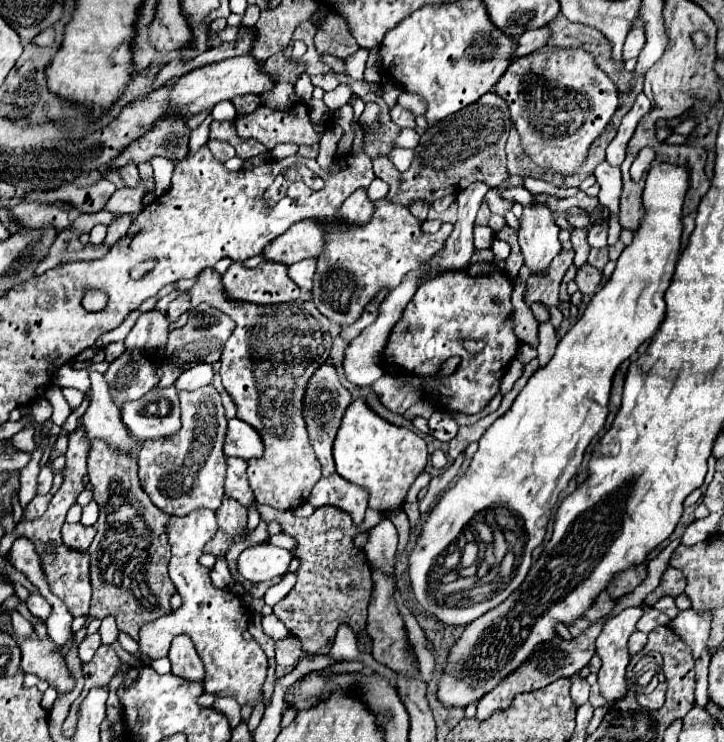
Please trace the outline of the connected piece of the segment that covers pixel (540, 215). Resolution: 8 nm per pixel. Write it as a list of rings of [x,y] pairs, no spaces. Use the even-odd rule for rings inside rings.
[[[545,205],[533,209],[525,207],[519,225],[519,247],[525,267],[529,267],[531,273],[547,273],[551,261],[561,253],[561,243],[557,239],[561,229],[553,221],[551,211]]]

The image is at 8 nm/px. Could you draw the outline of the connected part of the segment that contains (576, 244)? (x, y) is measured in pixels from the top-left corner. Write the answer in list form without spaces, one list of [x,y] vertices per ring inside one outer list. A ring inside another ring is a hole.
[[[573,229],[571,231],[571,245],[577,251],[575,253],[575,267],[583,265],[589,255],[589,243],[587,243],[587,231],[583,229]]]

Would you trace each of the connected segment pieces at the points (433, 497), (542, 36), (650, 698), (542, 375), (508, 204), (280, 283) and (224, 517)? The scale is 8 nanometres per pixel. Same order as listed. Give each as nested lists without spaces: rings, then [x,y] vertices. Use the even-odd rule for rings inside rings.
[[[464,451],[455,459],[444,473],[433,477],[429,484],[425,497],[419,502],[420,514],[428,513],[429,508],[436,502],[437,498],[445,492],[459,474],[460,467],[464,461]]]
[[[543,27],[543,29],[531,29],[527,33],[519,35],[519,47],[515,51],[513,57],[521,57],[525,53],[531,53],[539,47],[543,47],[551,37],[551,27]]]
[[[659,679],[659,685],[653,693],[647,695],[647,693],[639,693],[637,690],[635,693],[637,693],[637,703],[643,705],[643,707],[661,707],[665,703],[665,683],[663,683],[663,679]]]
[[[661,163],[653,165],[647,171],[647,183],[643,189],[643,221],[639,223],[639,229],[635,231],[633,241],[623,249],[623,253],[617,259],[613,275],[599,287],[599,291],[591,297],[591,301],[585,307],[585,313],[581,319],[561,337],[557,343],[555,355],[551,361],[537,369],[535,375],[529,377],[527,385],[521,389],[513,405],[505,415],[501,415],[479,439],[479,449],[475,457],[471,459],[471,465],[463,473],[463,477],[451,487],[441,501],[431,509],[429,519],[423,527],[423,533],[415,545],[415,549],[409,555],[409,577],[415,591],[417,601],[435,617],[439,617],[443,623],[449,625],[467,625],[467,617],[481,617],[483,613],[495,609],[501,605],[527,577],[531,567],[531,553],[535,547],[539,547],[547,533],[547,523],[551,519],[551,509],[557,503],[559,493],[569,485],[569,481],[575,477],[585,449],[589,443],[597,437],[597,433],[605,427],[605,419],[609,413],[609,395],[611,395],[611,381],[617,371],[617,367],[629,359],[641,343],[651,339],[661,323],[665,321],[665,301],[663,293],[669,287],[669,281],[673,277],[679,253],[681,253],[681,233],[683,233],[683,201],[687,195],[689,175],[687,165],[671,165]],[[489,521],[495,521],[497,527],[501,527],[501,533],[507,541],[507,557],[505,565],[499,565],[499,571],[491,575],[491,581],[455,581],[457,571],[445,569],[445,581],[441,579],[441,571],[437,565],[445,563],[445,555],[449,553],[449,547],[457,543],[459,537],[463,541],[475,541],[481,529]],[[465,593],[463,601],[457,601],[457,595]]]
[[[491,189],[491,191],[487,193],[487,203],[489,203],[491,213],[499,213],[499,215],[503,215],[503,213],[507,213],[507,211],[513,209],[513,201],[499,197],[499,195],[495,193],[495,189]]]
[[[233,261],[223,275],[225,291],[231,299],[251,303],[285,303],[299,299],[299,287],[289,279],[289,267],[277,261],[261,261],[249,269]]]
[[[225,497],[223,505],[215,511],[219,531],[217,535],[205,545],[205,553],[215,557],[225,557],[229,547],[247,539],[247,507],[239,505],[239,501]]]

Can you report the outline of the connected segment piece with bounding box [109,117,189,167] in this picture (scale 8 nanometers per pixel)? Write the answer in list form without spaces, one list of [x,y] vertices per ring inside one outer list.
[[[167,117],[155,123],[155,127],[147,135],[133,141],[117,159],[109,163],[109,167],[121,167],[127,161],[141,163],[153,157],[169,157],[173,161],[181,161],[189,151],[187,143],[189,129],[185,127],[185,121],[177,117]]]

